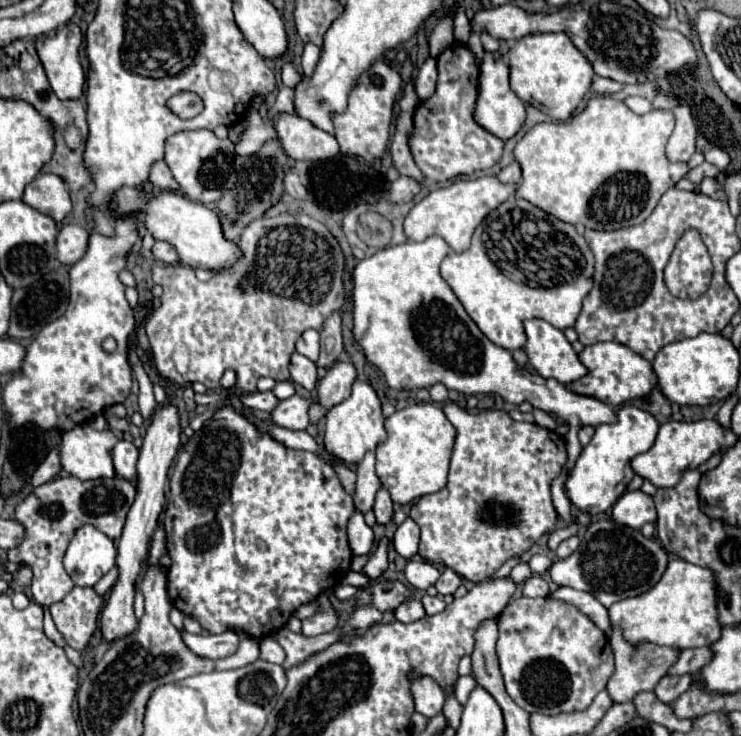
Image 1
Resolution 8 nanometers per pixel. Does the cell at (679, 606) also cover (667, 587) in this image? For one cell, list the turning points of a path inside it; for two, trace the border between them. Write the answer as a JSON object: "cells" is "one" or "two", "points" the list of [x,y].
{"cells":"one","points":[[673,597]]}

